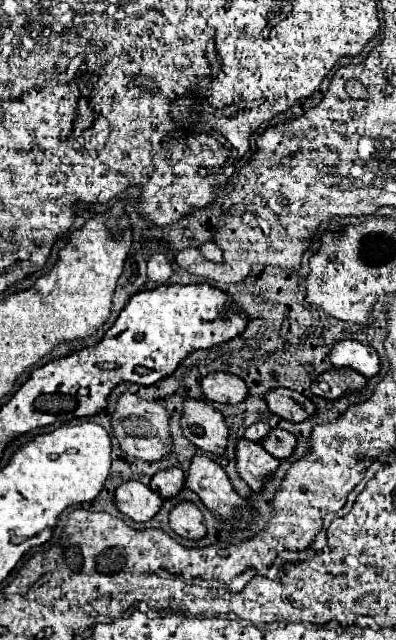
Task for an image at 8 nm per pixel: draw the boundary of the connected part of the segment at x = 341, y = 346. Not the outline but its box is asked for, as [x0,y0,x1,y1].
[330,339,380,379]

